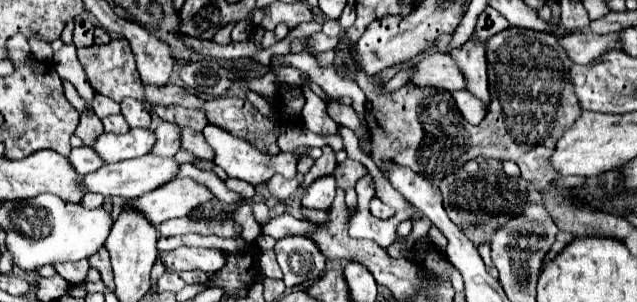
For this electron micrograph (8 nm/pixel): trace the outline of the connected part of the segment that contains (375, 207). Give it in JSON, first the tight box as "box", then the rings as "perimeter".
{"box":[370,197,394,219],"perimeter":[[[374,197],[374,199],[370,201],[370,213],[372,213],[374,217],[378,217],[378,219],[390,219],[390,217],[394,215],[394,211],[384,211],[384,203],[382,203],[378,197]]]}

